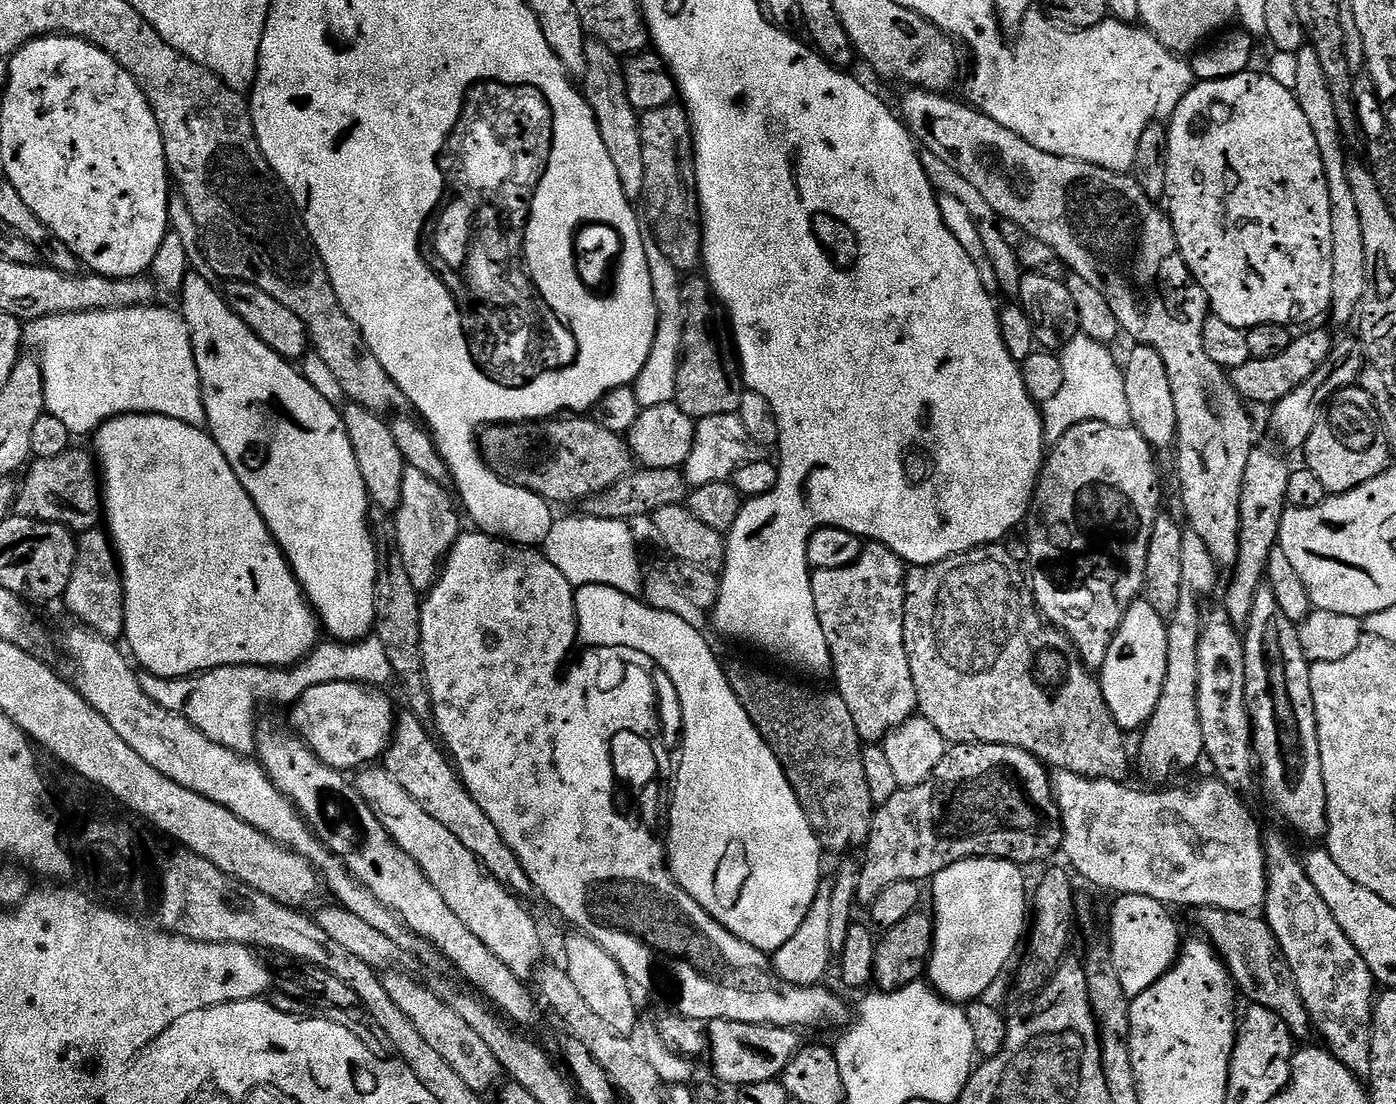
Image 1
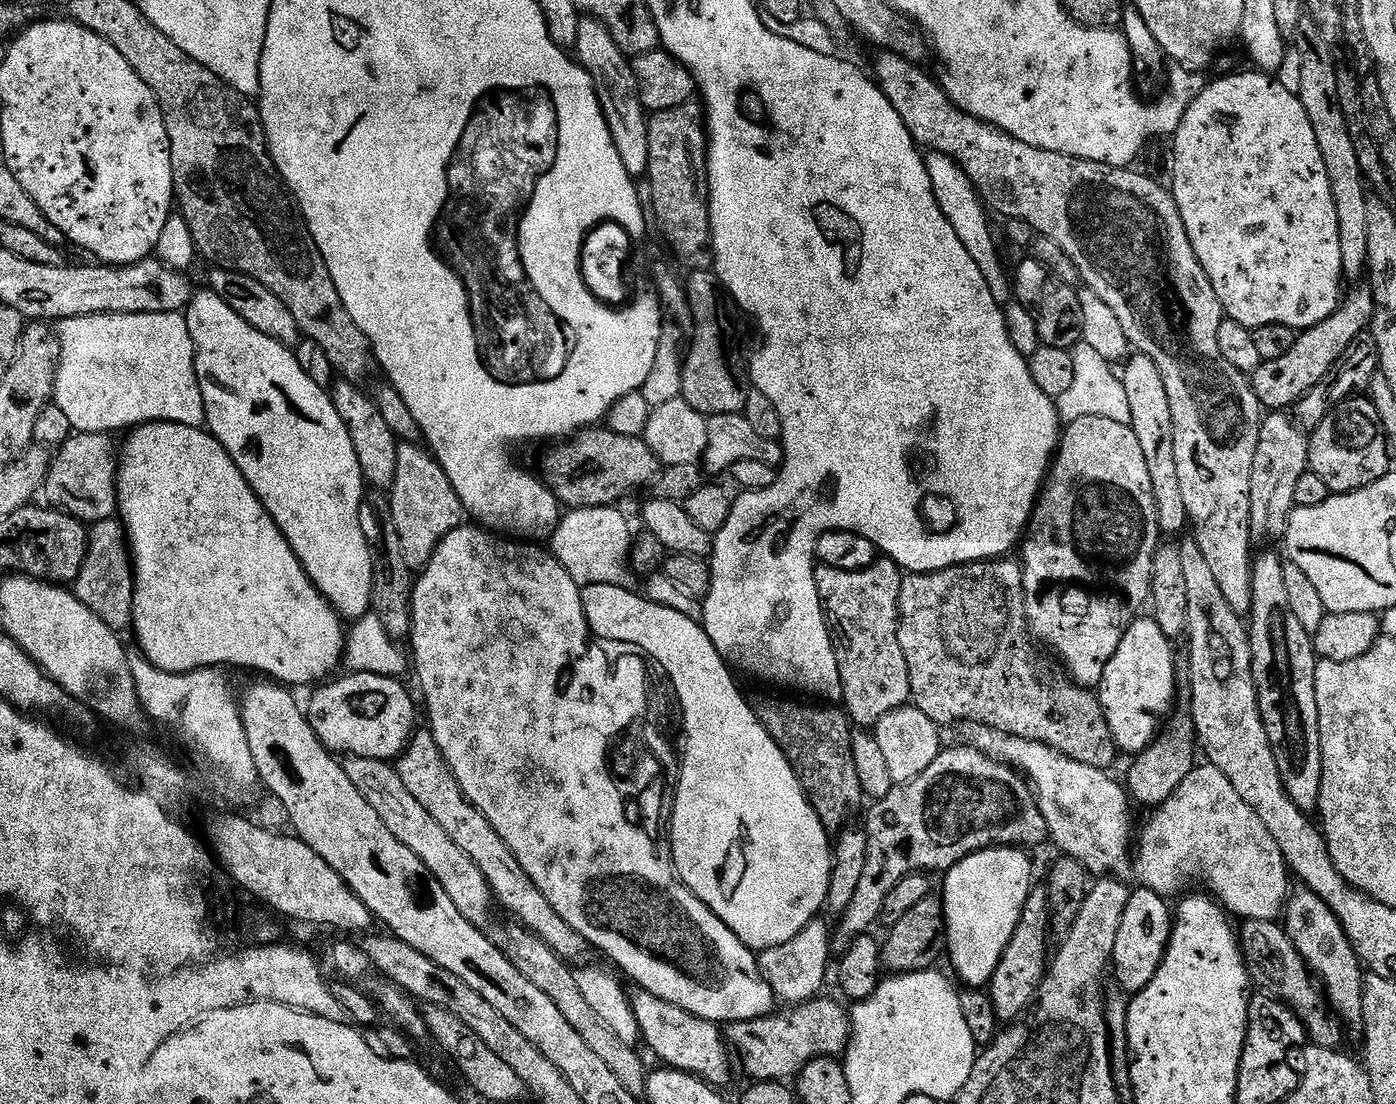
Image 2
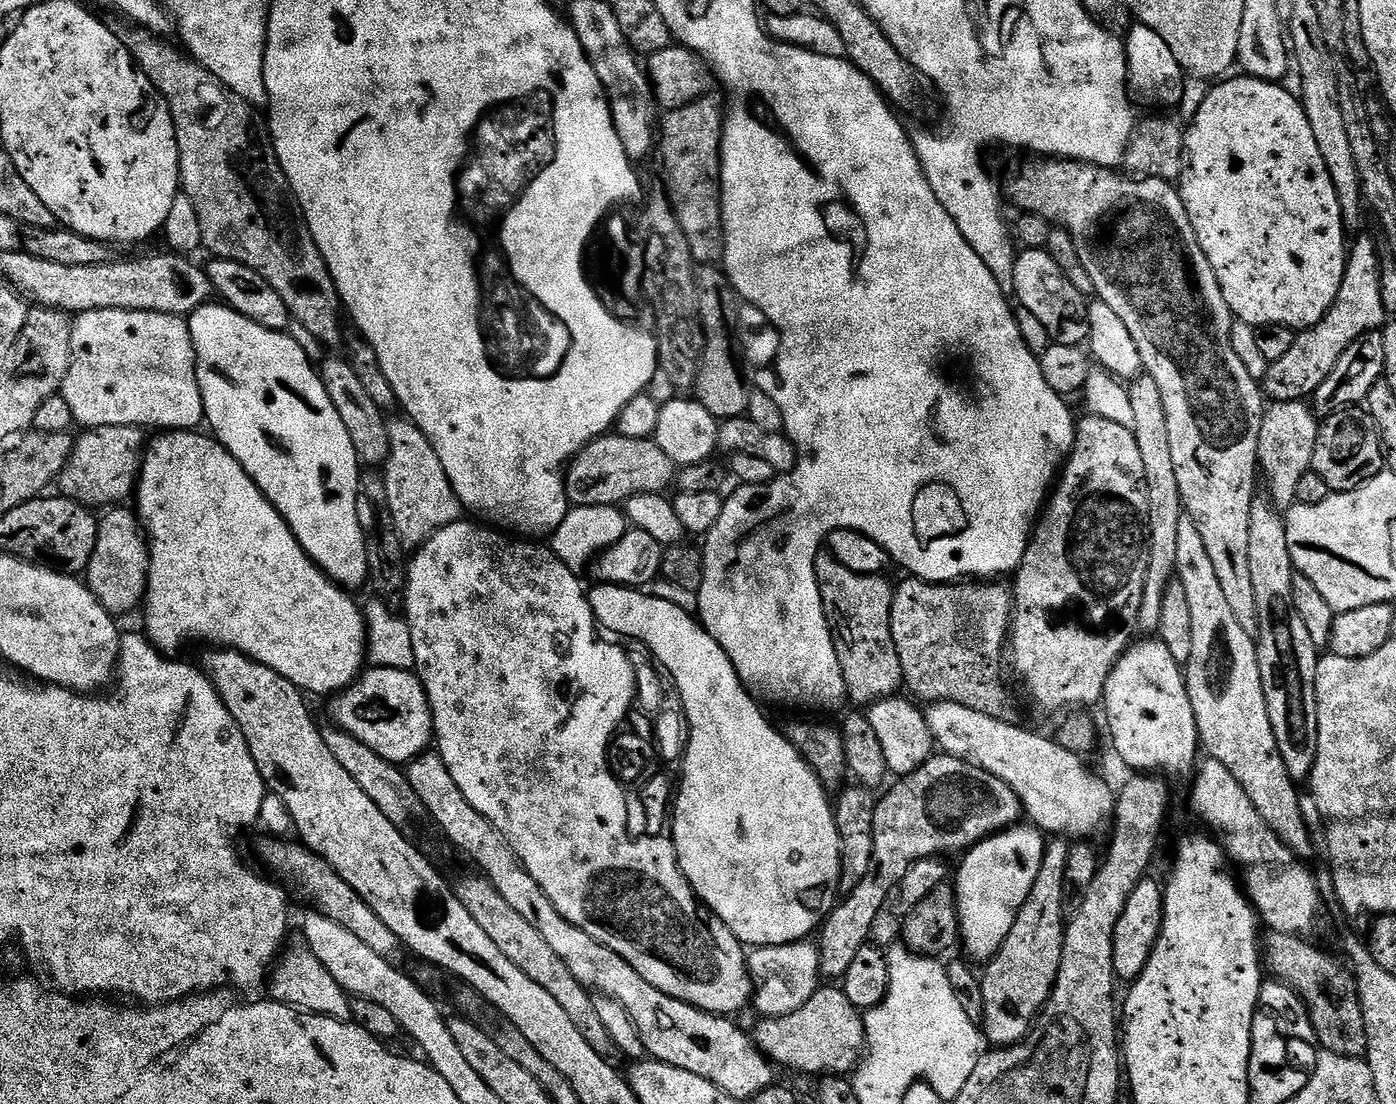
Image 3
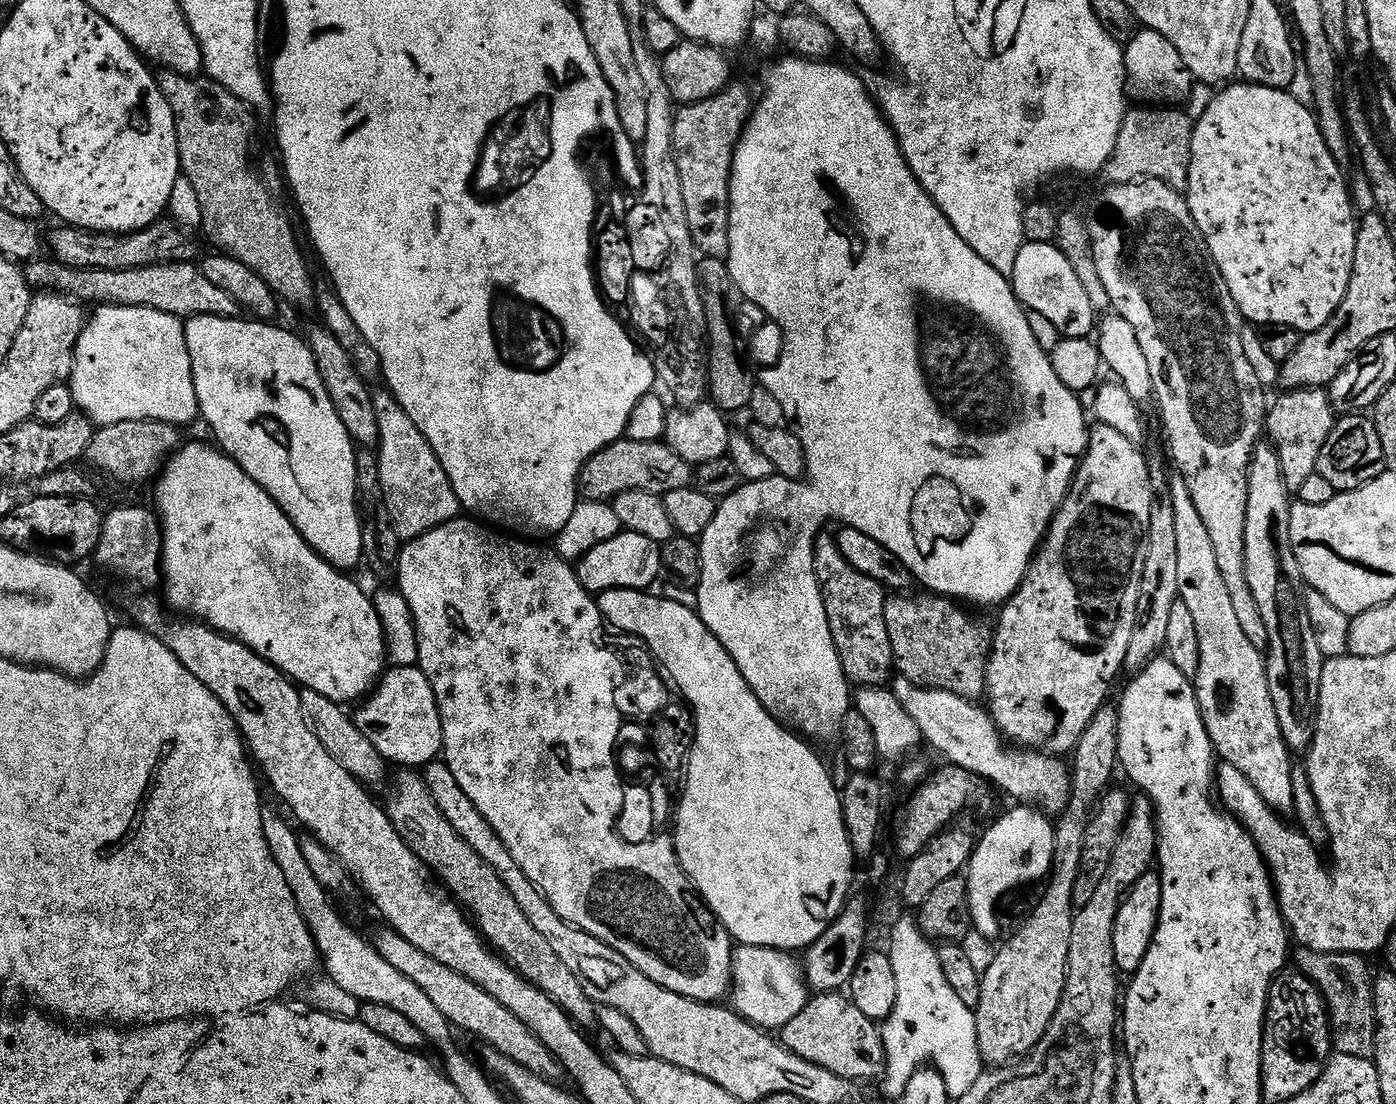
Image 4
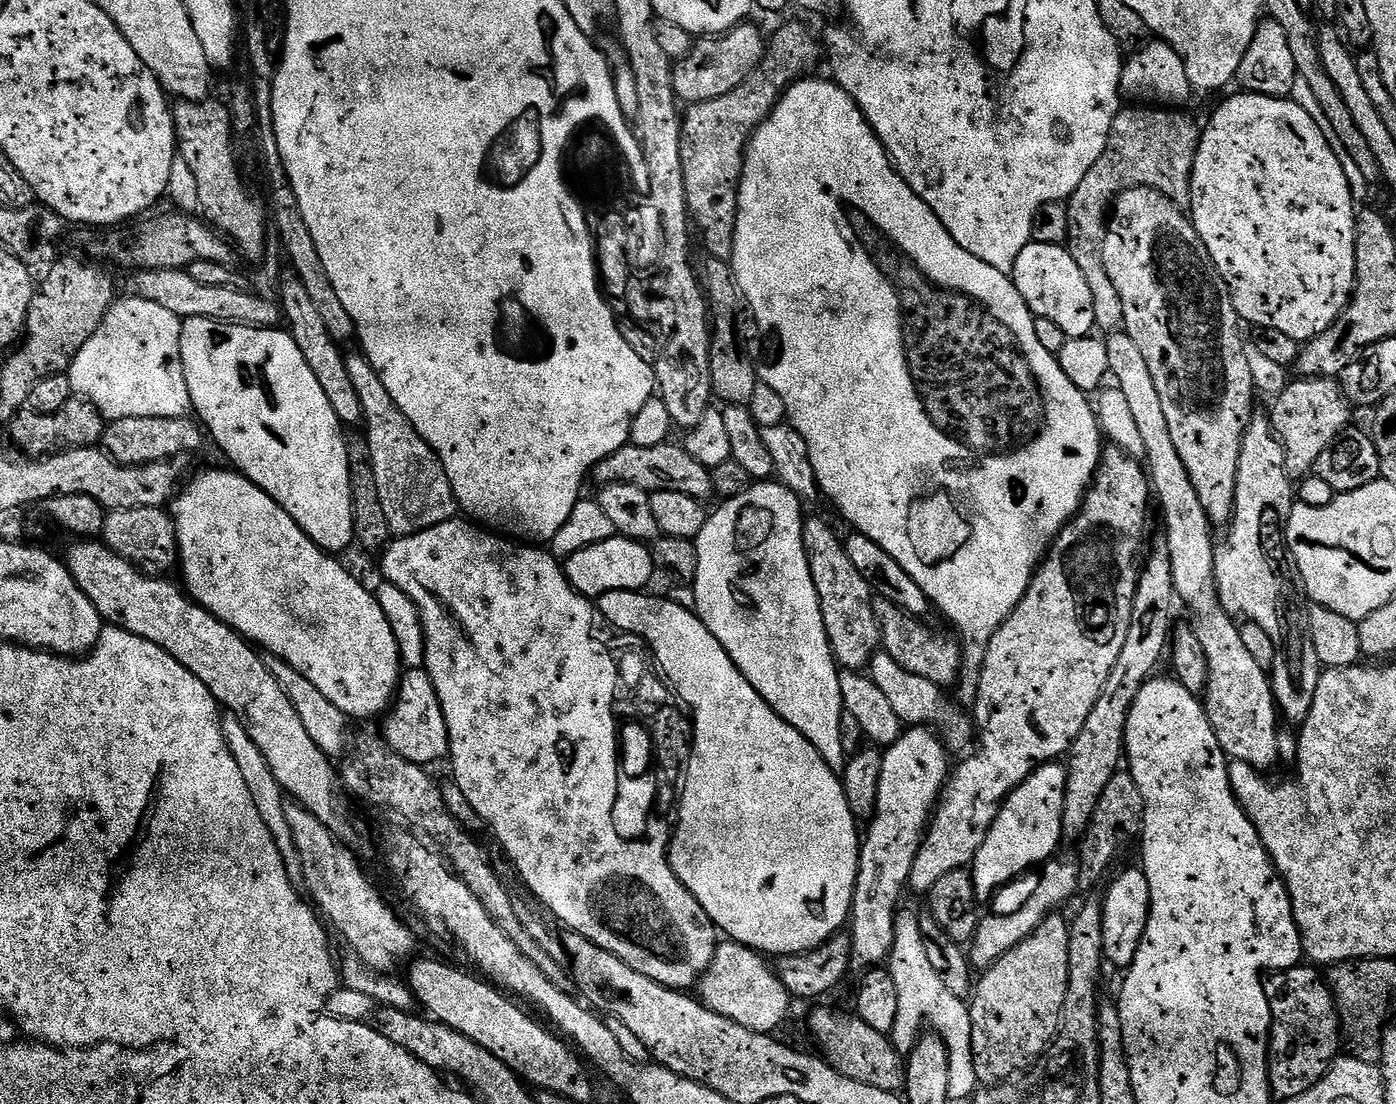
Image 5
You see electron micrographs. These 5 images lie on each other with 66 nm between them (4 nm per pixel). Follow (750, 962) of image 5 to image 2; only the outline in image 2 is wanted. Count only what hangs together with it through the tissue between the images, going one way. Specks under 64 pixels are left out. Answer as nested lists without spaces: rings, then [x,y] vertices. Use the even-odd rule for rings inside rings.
[[[824,918],[811,920],[804,929],[790,942],[777,948],[766,948],[759,953],[760,972],[772,988],[777,1001],[788,1003],[788,1006],[806,1004],[817,999],[824,988],[824,979],[828,976],[828,959],[833,959],[830,924]]]

